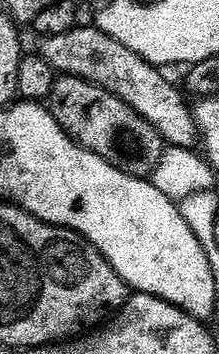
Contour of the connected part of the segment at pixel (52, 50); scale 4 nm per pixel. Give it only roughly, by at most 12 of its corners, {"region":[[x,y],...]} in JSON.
{"region":[[93,24],[46,37],[58,75],[111,92],[168,145],[198,145],[197,122],[152,62]]}

